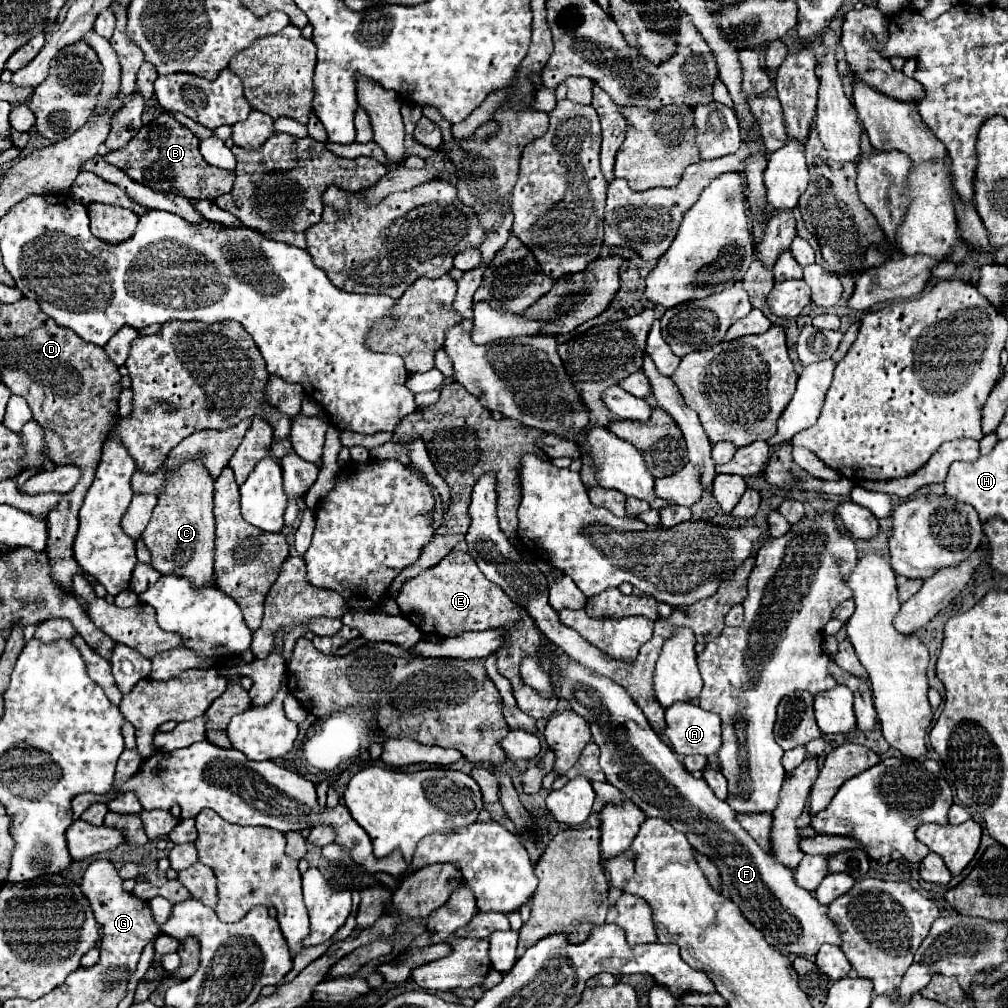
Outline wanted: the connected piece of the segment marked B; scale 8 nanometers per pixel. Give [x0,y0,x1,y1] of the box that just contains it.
[103,113,235,201]

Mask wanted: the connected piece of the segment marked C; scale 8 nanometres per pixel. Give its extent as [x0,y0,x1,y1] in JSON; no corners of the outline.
[131,461,213,589]

